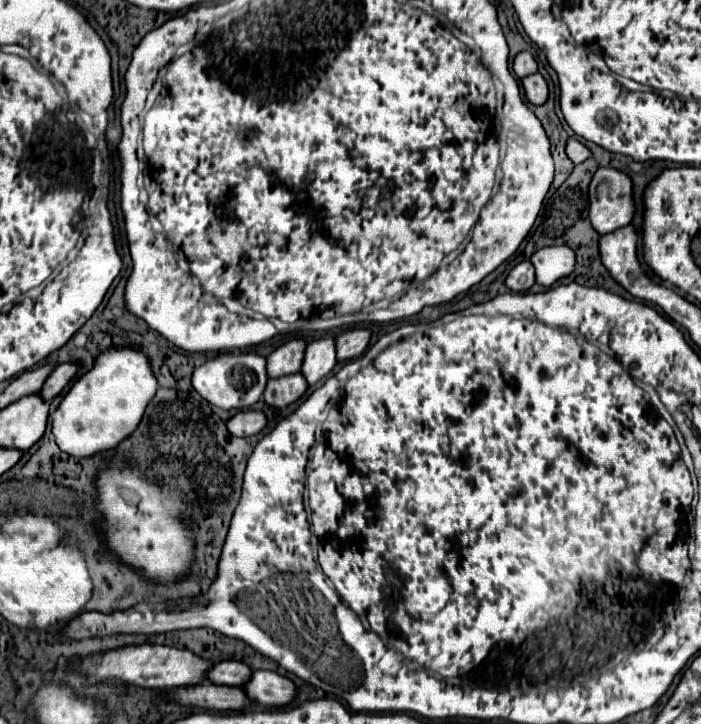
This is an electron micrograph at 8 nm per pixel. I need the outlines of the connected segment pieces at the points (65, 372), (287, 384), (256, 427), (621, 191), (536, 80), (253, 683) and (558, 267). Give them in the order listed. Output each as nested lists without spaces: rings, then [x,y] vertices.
[[[66,362],[66,364],[58,364],[56,368],[54,368],[54,372],[48,376],[48,380],[44,382],[44,386],[42,386],[42,396],[46,398],[46,400],[52,400],[54,396],[58,396],[66,386],[68,386],[68,382],[76,376],[76,372],[78,372],[78,364],[74,364],[74,362]]]
[[[300,372],[282,376],[276,380],[268,380],[266,390],[264,390],[264,402],[272,408],[284,408],[296,402],[306,392],[306,388],[308,384]]]
[[[254,410],[236,412],[236,414],[226,422],[228,434],[238,436],[238,438],[254,436],[254,434],[258,434],[264,426],[266,426],[266,416],[264,416],[262,412],[254,412]]]
[[[598,168],[592,182],[590,222],[594,230],[598,234],[608,234],[630,224],[636,214],[630,176],[616,168]]]
[[[532,74],[532,76],[522,78],[522,86],[524,86],[528,102],[538,106],[538,104],[544,104],[548,100],[548,84],[542,78],[542,74]]]
[[[256,670],[252,680],[244,686],[246,694],[262,706],[284,708],[296,698],[296,686],[290,678],[284,678],[270,670]]]
[[[548,246],[534,252],[532,264],[536,268],[536,282],[548,288],[574,272],[576,254],[568,246]]]

